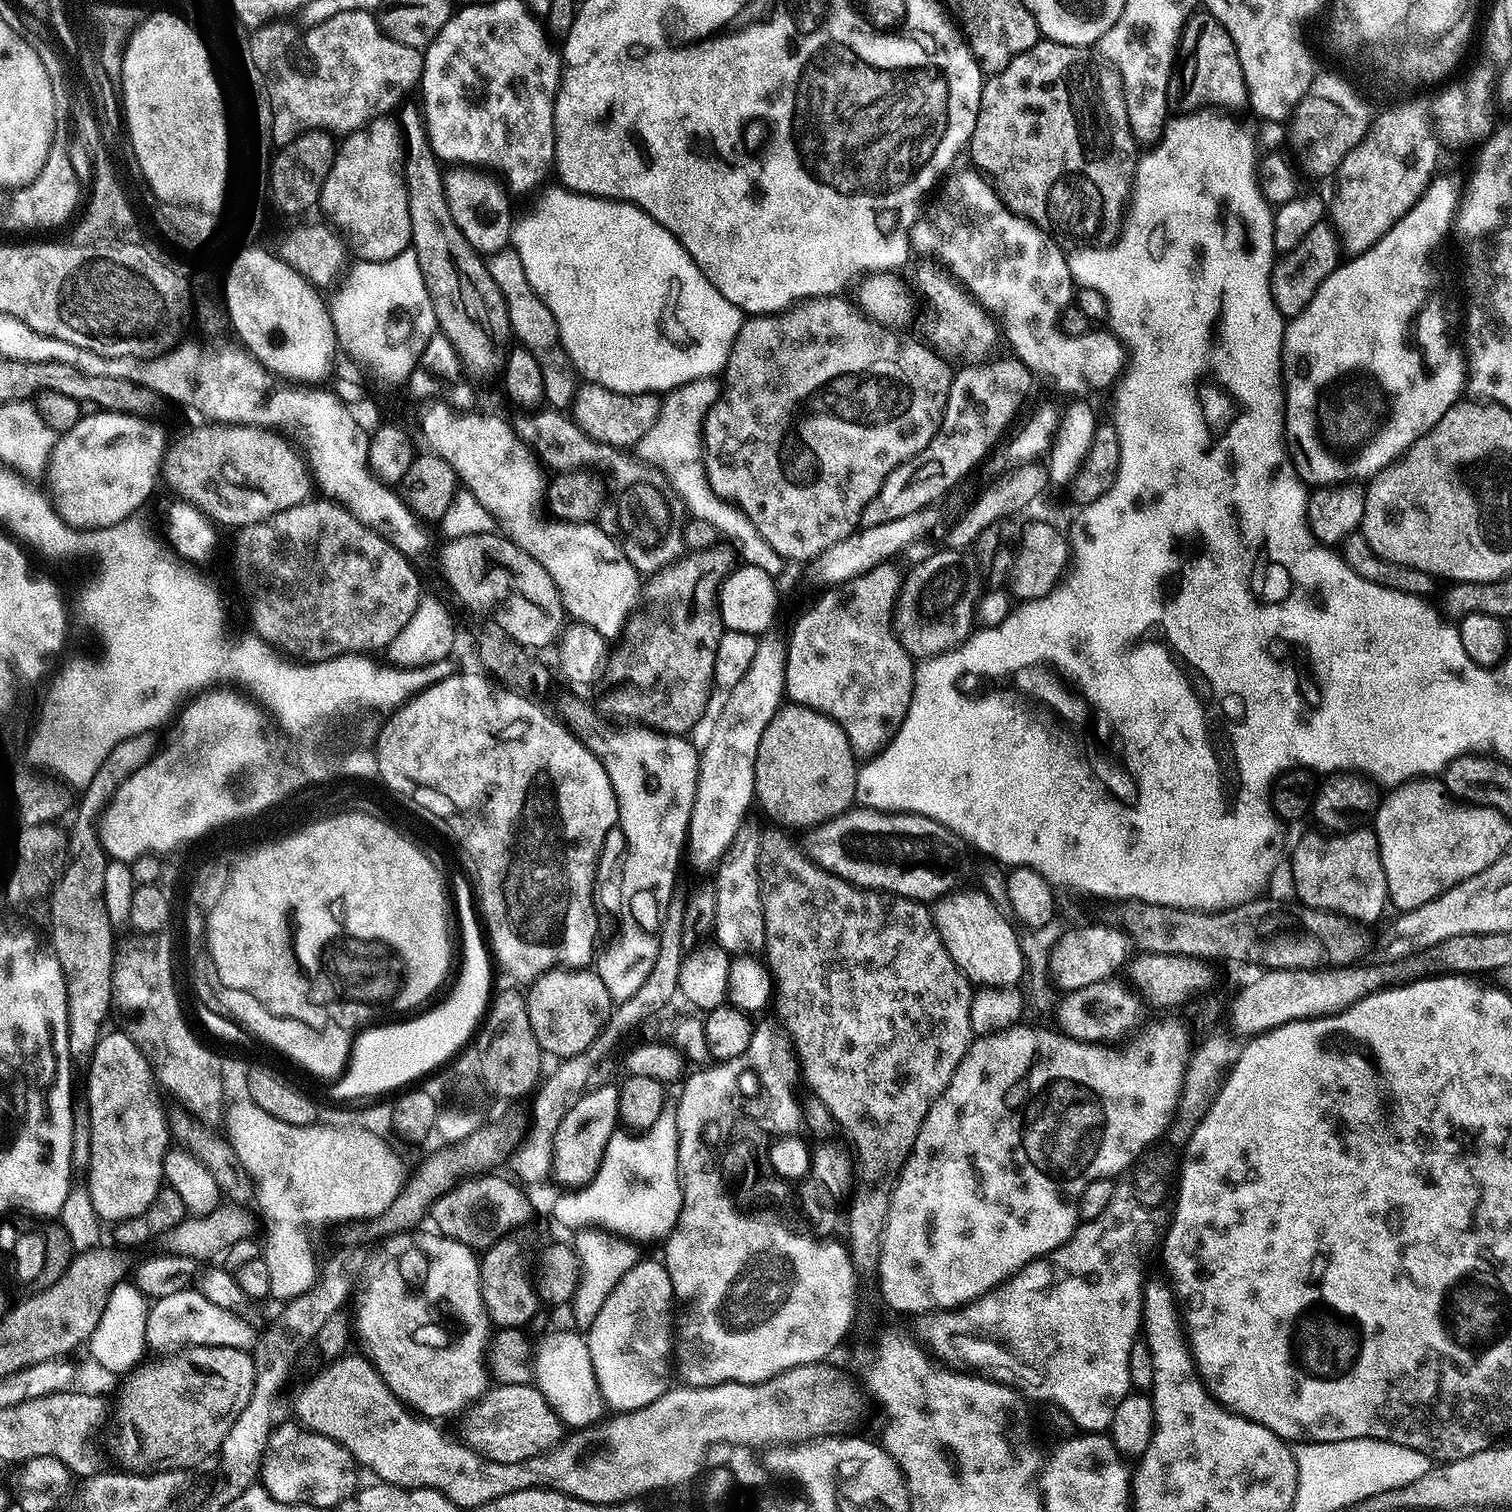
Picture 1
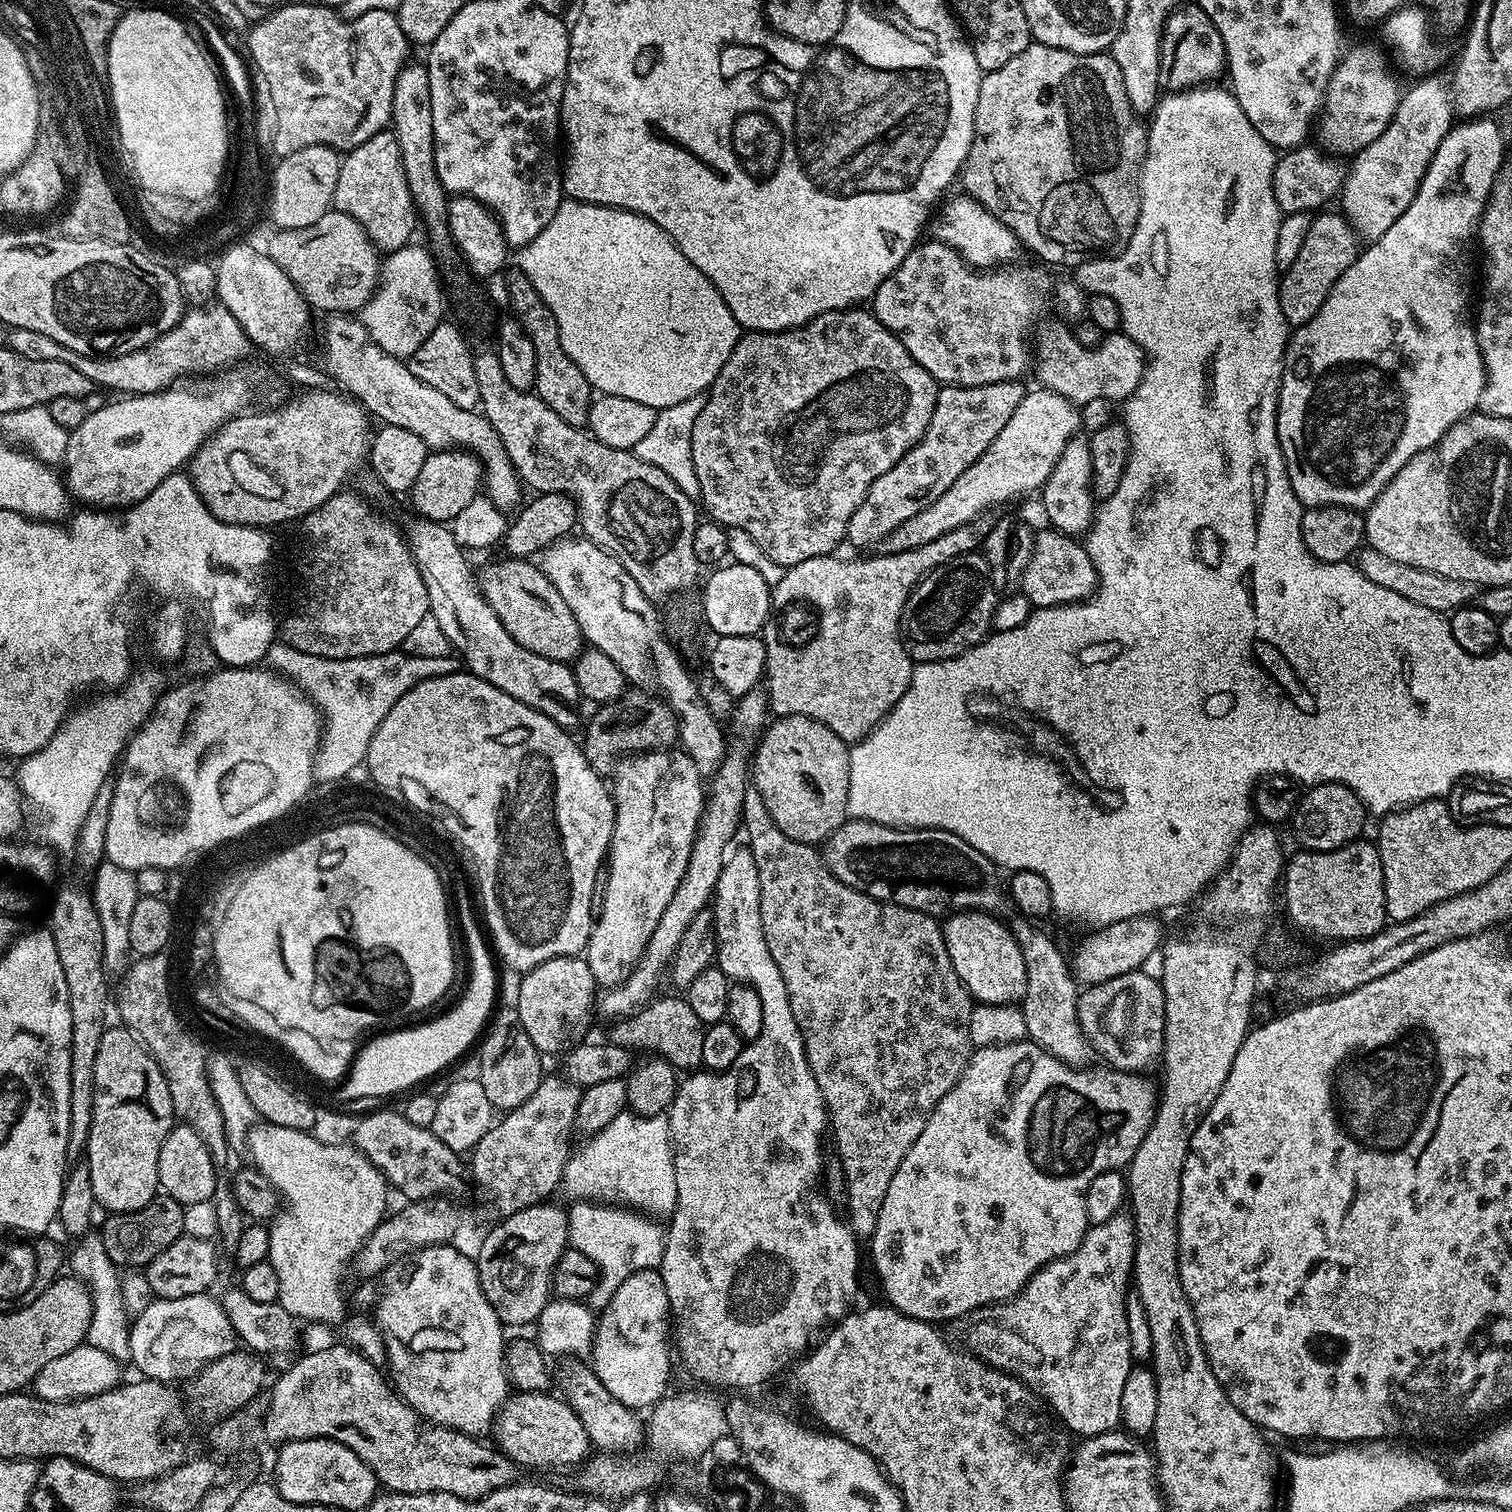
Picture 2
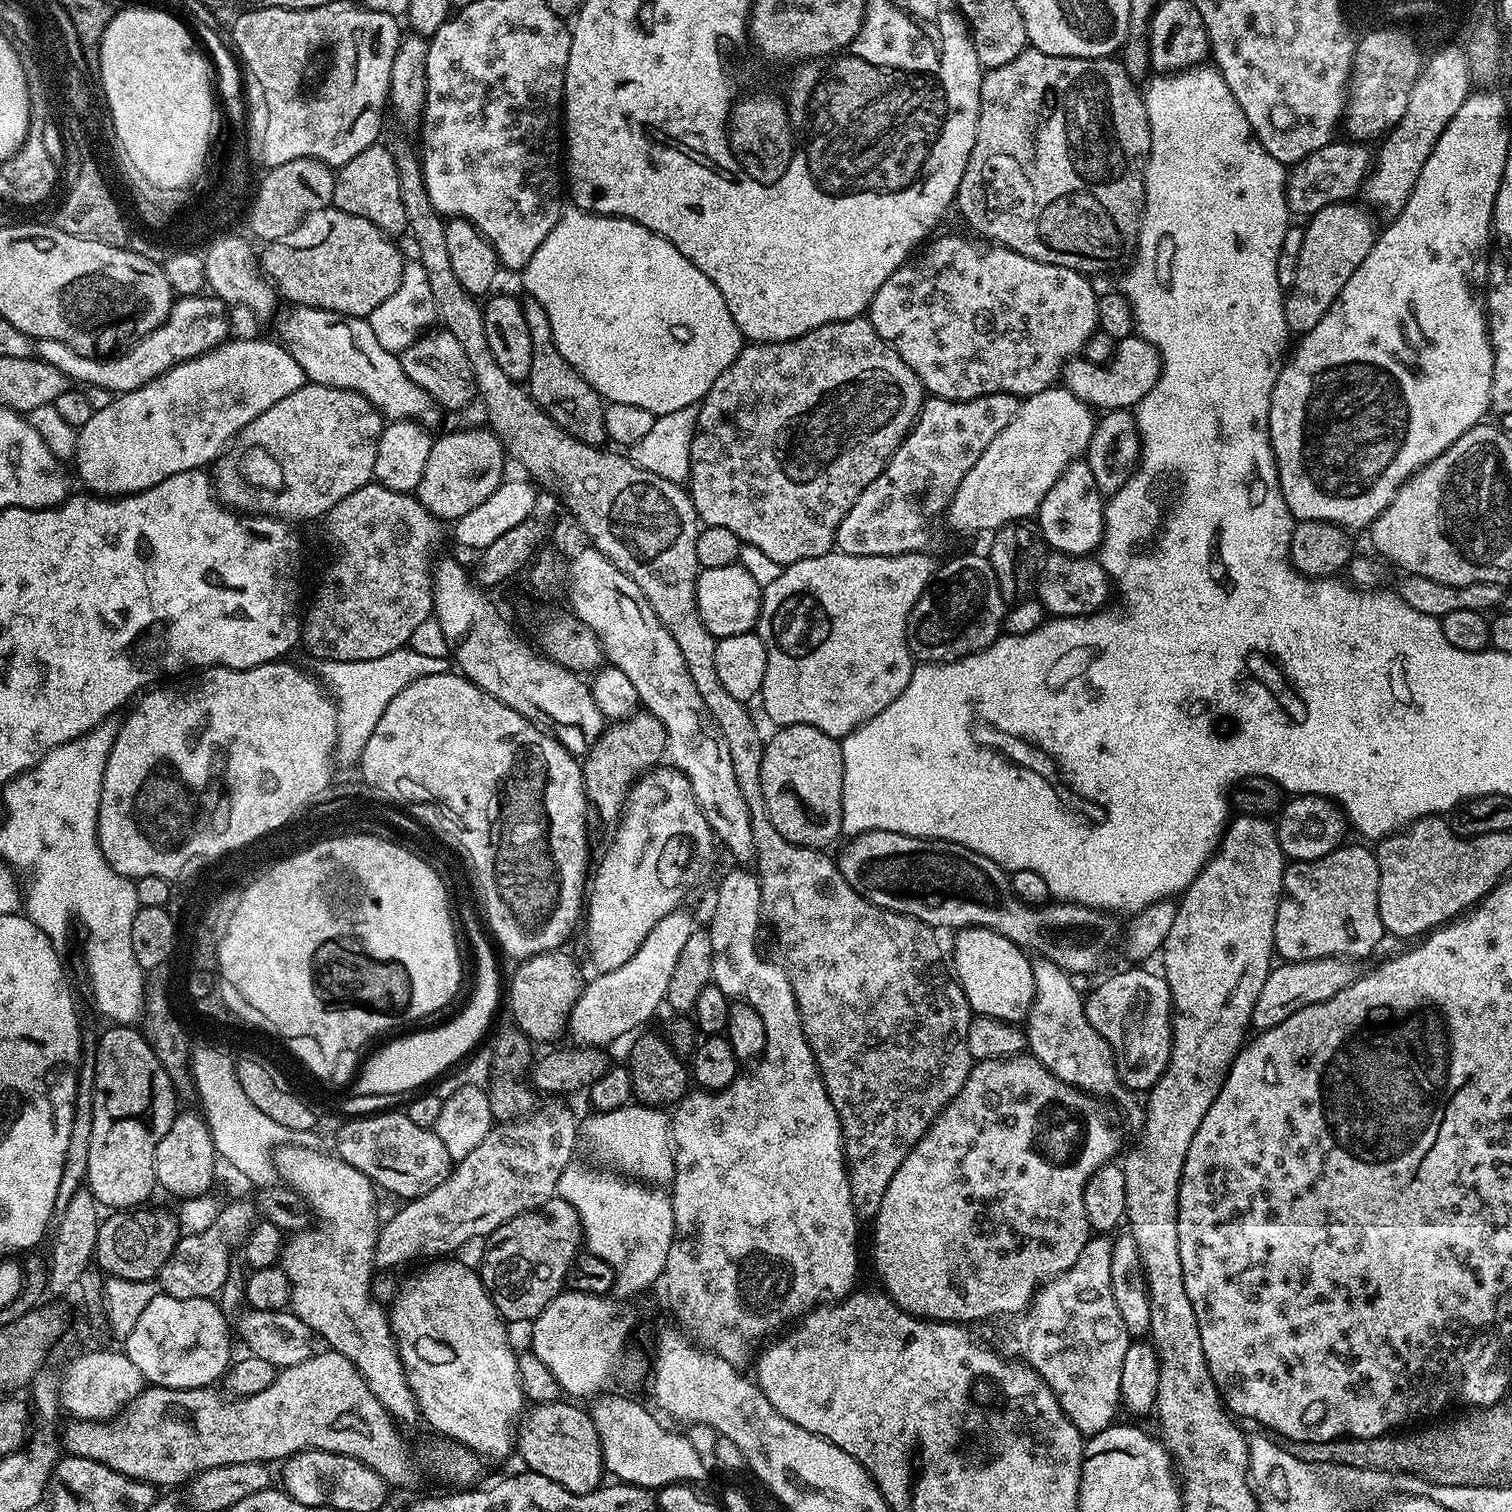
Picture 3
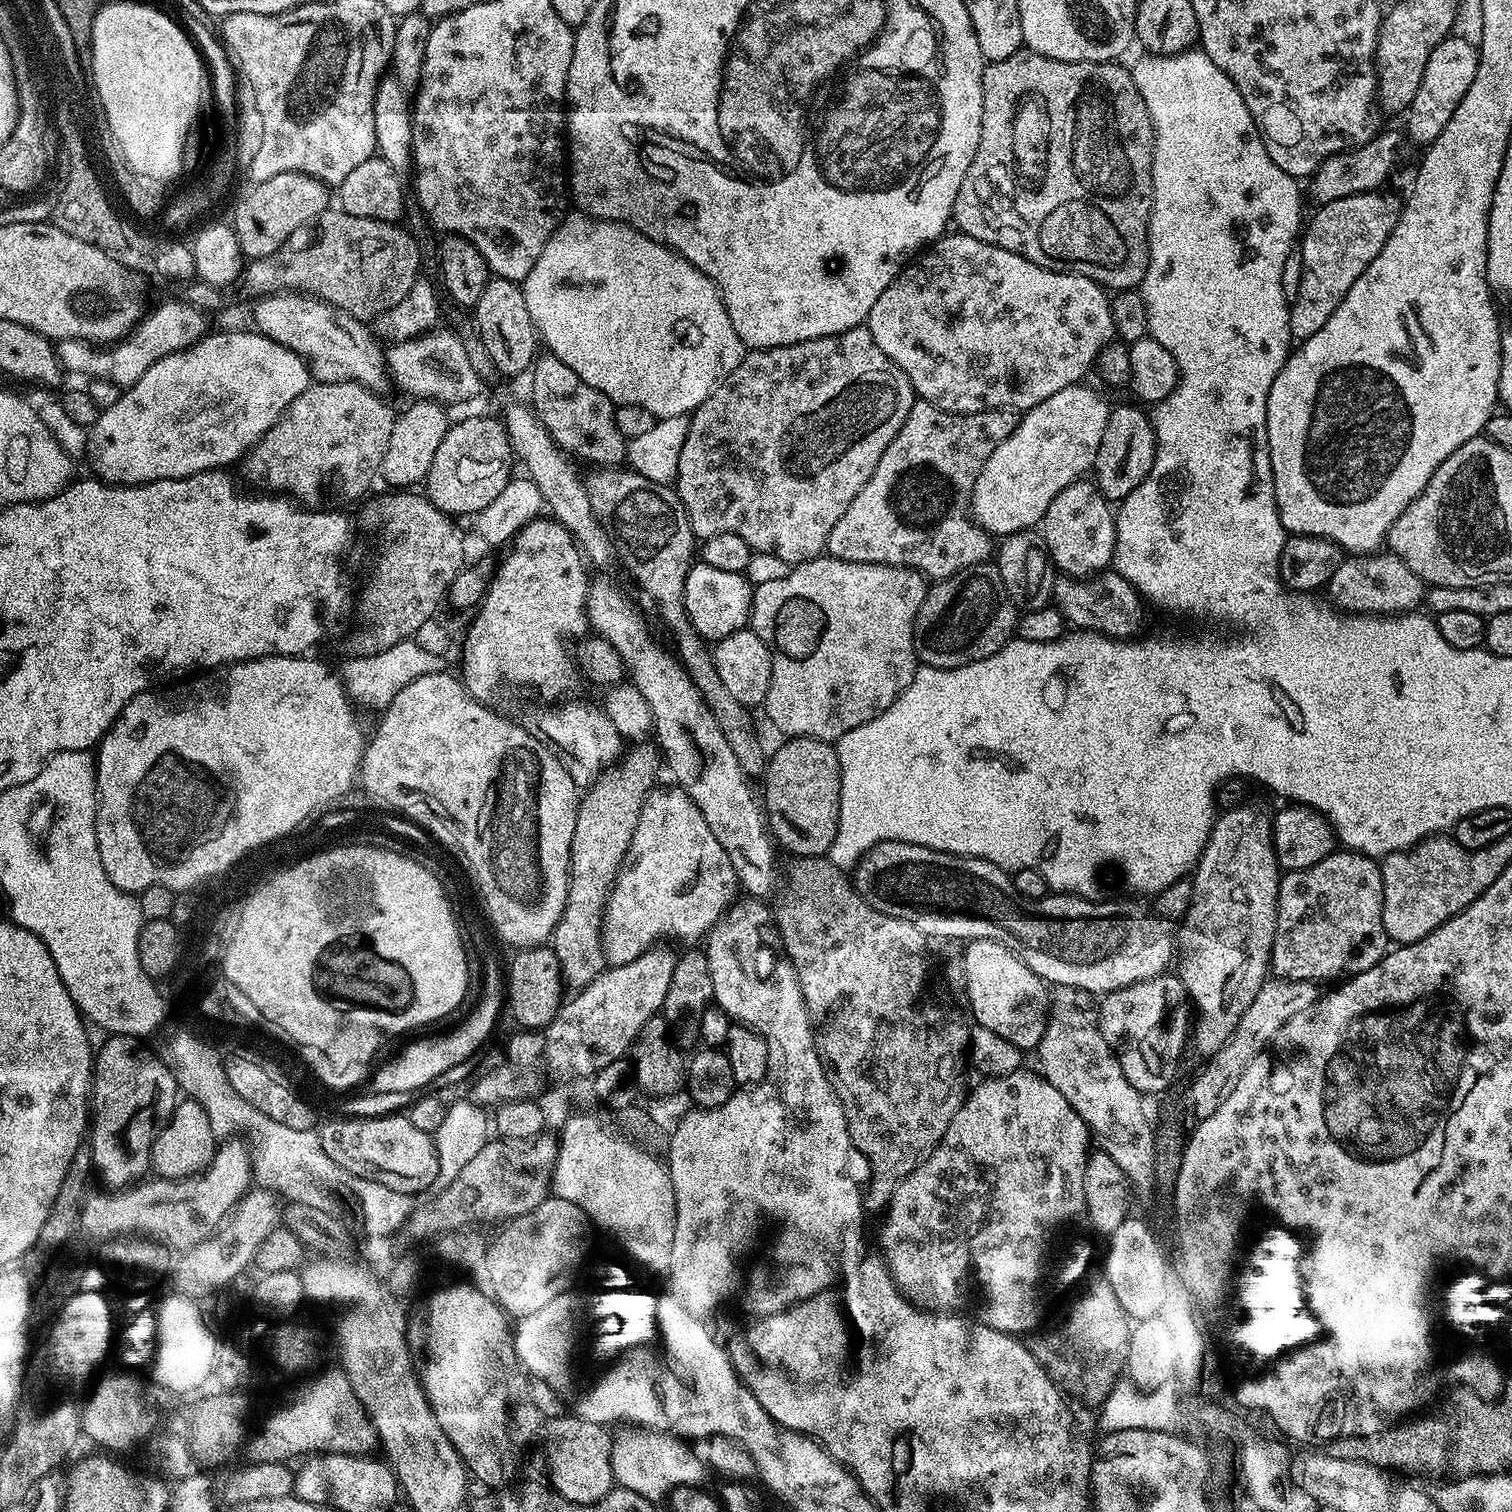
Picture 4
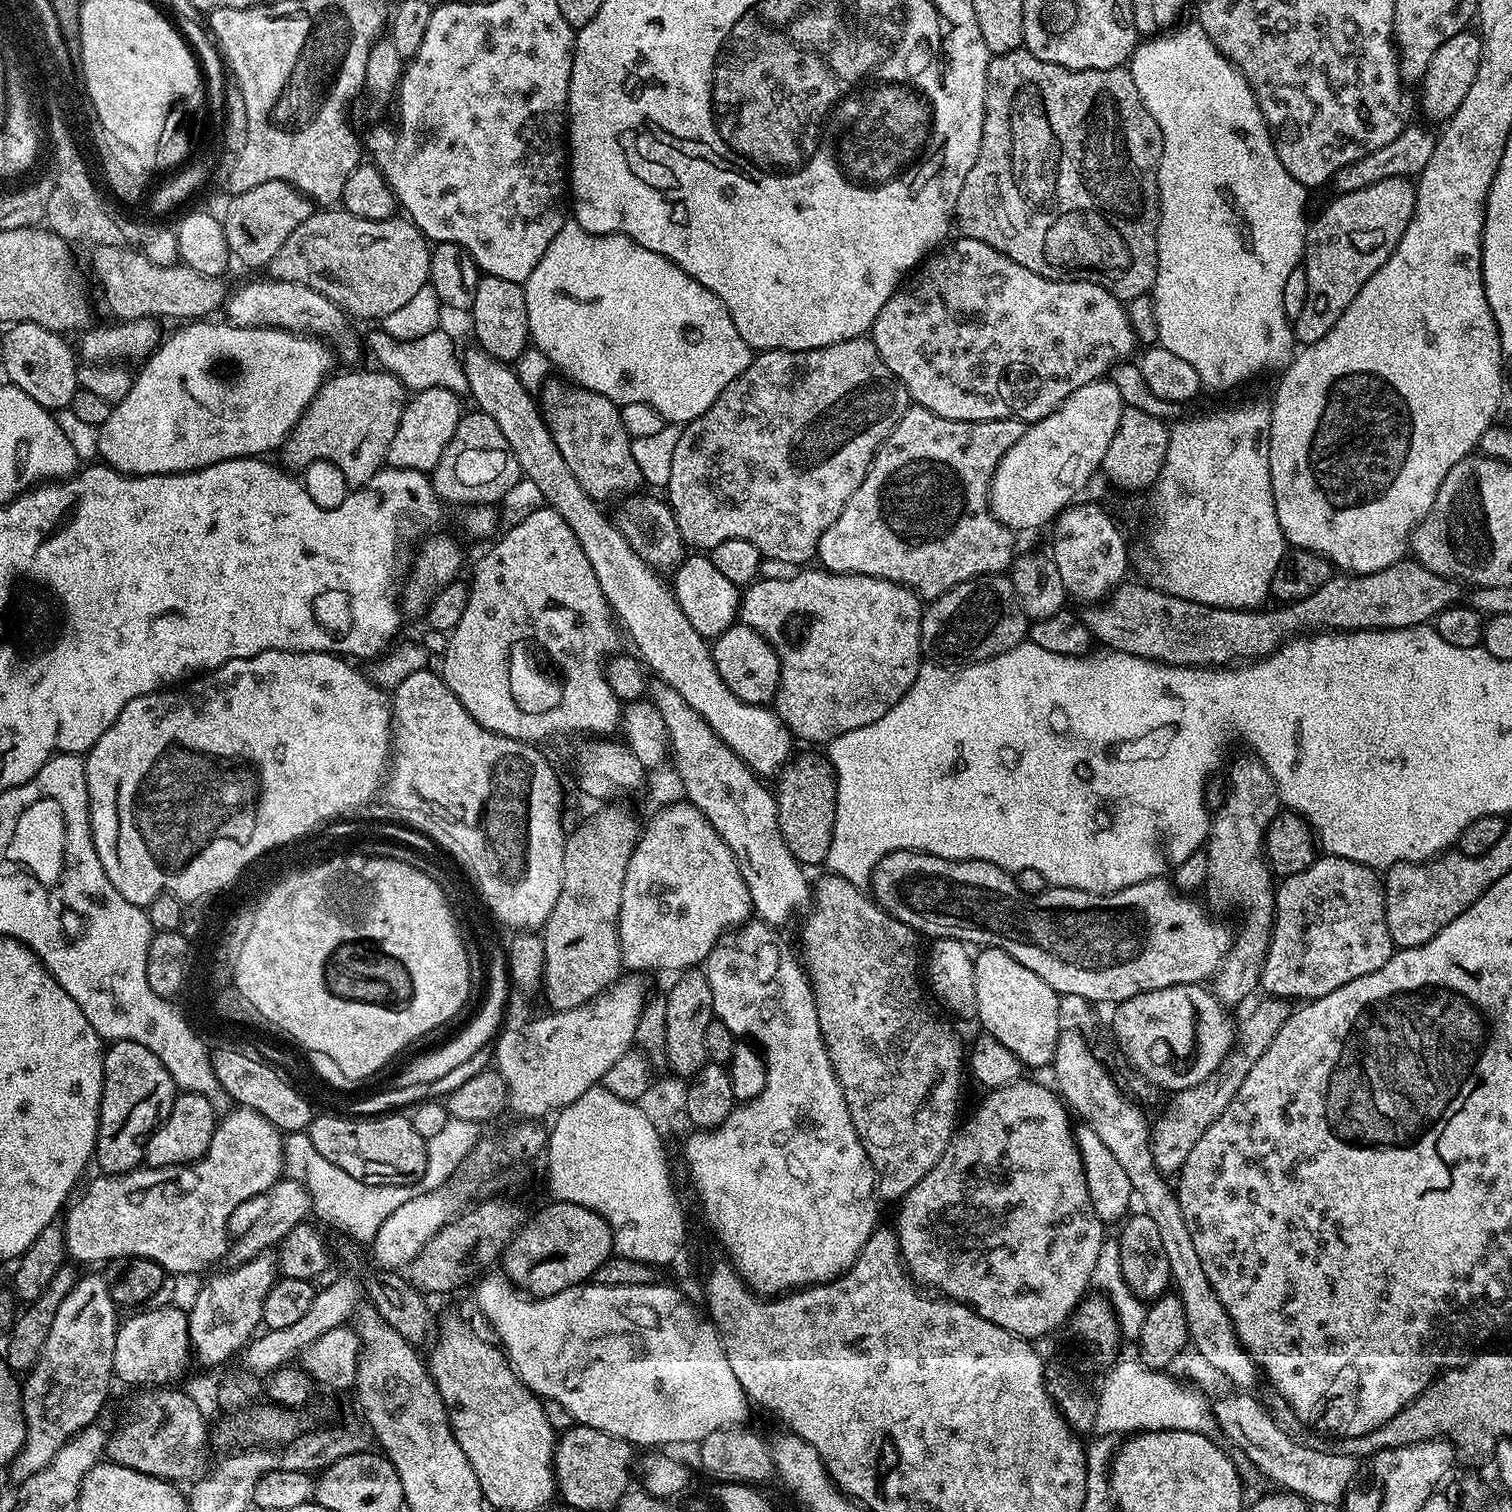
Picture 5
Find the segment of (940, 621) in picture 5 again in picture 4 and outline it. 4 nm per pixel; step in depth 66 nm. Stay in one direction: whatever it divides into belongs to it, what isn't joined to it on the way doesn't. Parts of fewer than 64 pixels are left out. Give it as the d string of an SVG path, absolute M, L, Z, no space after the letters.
M985 562L958 570L945 580L935 581L920 604L914 622L917 661L929 668L957 668L990 658L1016 632L1018 609L1010 598L995 563Z

